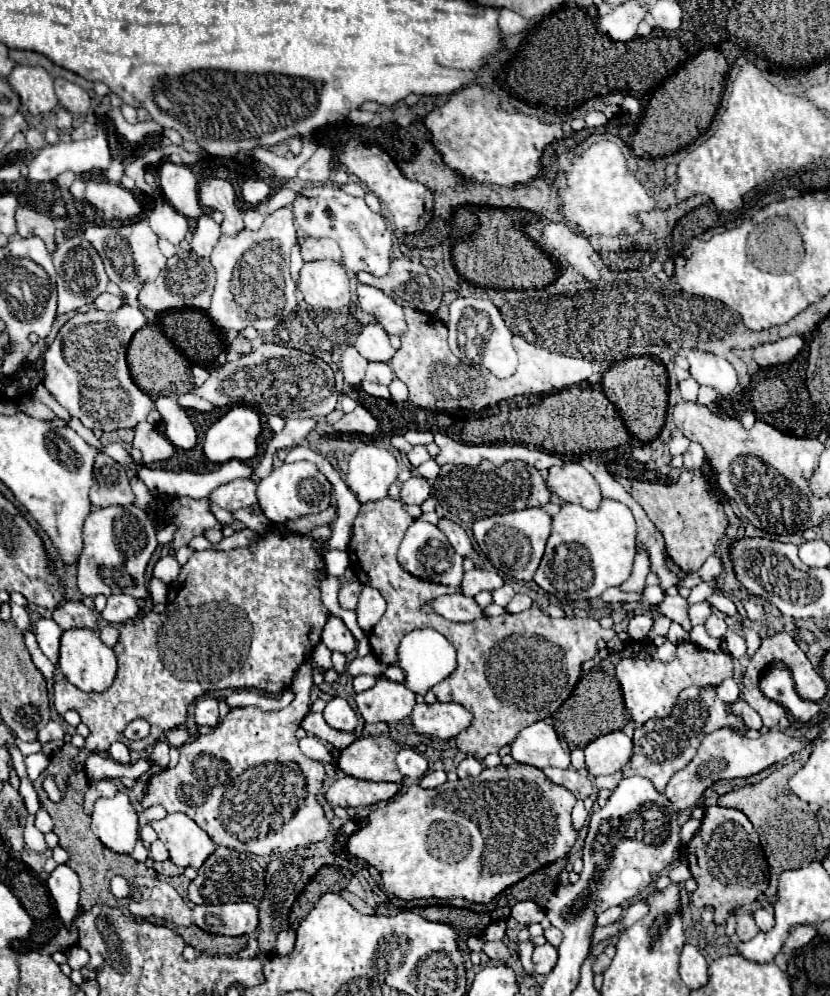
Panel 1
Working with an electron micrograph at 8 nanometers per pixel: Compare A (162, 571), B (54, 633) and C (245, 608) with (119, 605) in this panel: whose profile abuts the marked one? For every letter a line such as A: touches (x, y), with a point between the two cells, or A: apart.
A: apart
B: apart
C: touches (130, 620)

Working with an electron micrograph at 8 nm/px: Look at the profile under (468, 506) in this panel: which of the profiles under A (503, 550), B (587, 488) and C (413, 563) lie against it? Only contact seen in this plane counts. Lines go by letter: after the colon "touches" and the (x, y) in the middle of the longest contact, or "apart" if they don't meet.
A: touches (507, 513)
B: touches (547, 487)
C: apart

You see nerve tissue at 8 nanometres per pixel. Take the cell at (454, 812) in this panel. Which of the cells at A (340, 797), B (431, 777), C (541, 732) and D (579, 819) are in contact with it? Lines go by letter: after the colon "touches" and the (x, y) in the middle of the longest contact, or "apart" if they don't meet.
A: touches (386, 800)
B: touches (430, 788)
C: touches (529, 765)
D: touches (571, 818)

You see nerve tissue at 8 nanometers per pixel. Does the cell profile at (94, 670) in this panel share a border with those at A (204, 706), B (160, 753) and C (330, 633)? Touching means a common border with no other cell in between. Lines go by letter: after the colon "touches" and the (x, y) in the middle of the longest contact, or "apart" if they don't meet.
A: apart
B: apart
C: apart

